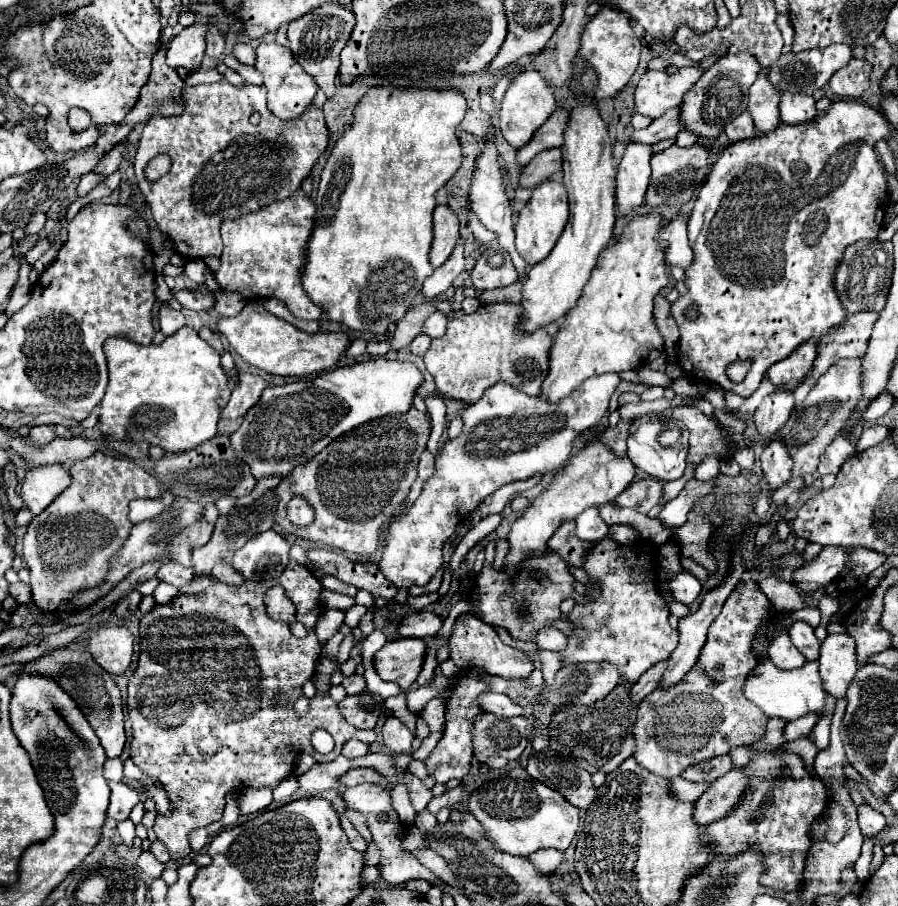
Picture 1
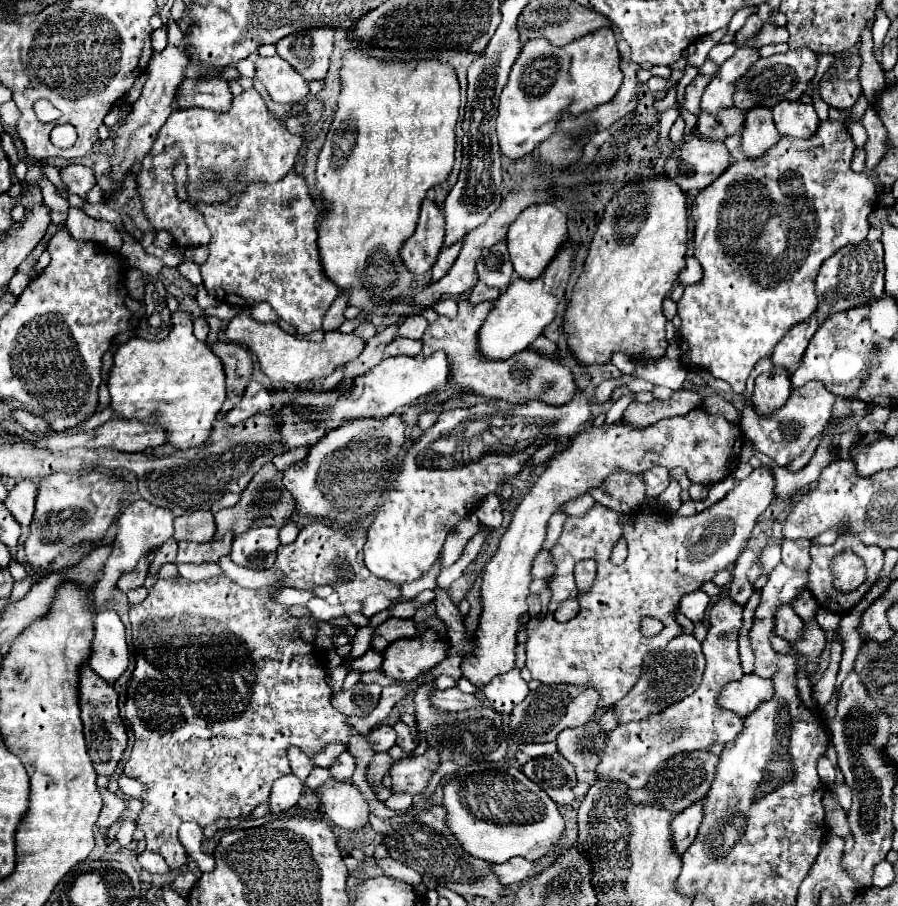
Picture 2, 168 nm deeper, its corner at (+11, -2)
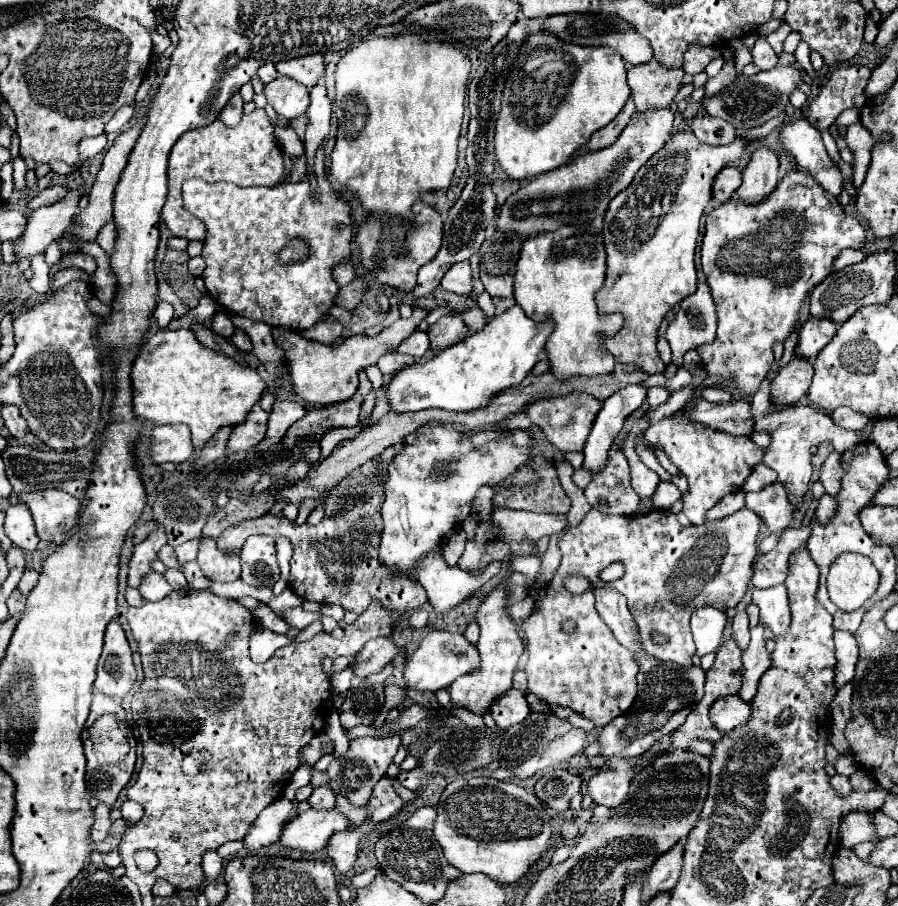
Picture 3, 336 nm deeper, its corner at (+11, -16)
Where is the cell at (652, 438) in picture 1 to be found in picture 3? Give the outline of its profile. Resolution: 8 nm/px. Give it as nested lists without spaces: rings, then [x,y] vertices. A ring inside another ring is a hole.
[[[658,486],[658,488],[654,490],[654,494],[652,494],[650,500],[652,500],[652,506],[654,506],[656,510],[670,510],[670,506],[672,506],[678,498],[682,498],[682,494],[680,494],[678,488]]]

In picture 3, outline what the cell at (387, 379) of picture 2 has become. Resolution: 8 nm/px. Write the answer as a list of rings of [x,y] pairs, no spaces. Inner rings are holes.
[[[518,304],[494,316],[486,326],[460,344],[438,352],[424,364],[402,368],[386,384],[390,410],[396,414],[418,412],[426,408],[442,408],[450,412],[470,412],[488,404],[488,400],[514,384],[518,384],[538,362],[548,336],[554,330],[552,320],[534,322]]]

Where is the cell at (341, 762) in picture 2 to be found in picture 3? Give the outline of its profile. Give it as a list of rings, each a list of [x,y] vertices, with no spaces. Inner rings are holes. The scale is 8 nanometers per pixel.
[[[320,786],[320,788],[314,788],[308,802],[312,808],[334,808],[336,794],[330,792],[330,786]]]

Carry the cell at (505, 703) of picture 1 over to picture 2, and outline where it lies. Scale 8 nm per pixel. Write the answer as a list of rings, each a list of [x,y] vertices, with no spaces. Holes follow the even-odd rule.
[[[446,688],[446,690],[434,690],[430,702],[438,710],[448,710],[448,712],[458,712],[466,708],[476,708],[482,706],[482,700],[476,694],[464,694],[458,688]]]

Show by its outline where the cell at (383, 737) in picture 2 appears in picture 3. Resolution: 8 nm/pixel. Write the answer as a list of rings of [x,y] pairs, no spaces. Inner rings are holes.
[[[388,736],[388,738],[354,738],[350,740],[348,752],[334,760],[328,766],[328,776],[330,776],[330,786],[336,794],[346,796],[354,806],[364,806],[372,794],[374,784],[386,774],[388,766],[392,764],[392,758],[398,750],[400,736]]]

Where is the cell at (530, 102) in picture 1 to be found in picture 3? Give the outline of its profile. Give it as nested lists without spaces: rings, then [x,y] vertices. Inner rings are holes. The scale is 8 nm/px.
[[[534,28],[528,42],[520,50],[520,58],[514,64],[514,70],[508,74],[502,98],[502,110],[496,122],[496,158],[502,170],[516,180],[534,178],[542,172],[554,170],[570,160],[570,154],[580,150],[592,132],[600,130],[612,122],[618,112],[624,108],[630,96],[626,84],[626,66],[622,56],[612,48],[584,48],[562,44],[554,36]]]

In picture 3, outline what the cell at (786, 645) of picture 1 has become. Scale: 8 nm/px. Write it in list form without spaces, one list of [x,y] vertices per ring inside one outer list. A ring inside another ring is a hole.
[[[760,622],[758,626],[750,628],[750,644],[748,648],[742,652],[742,690],[740,690],[740,698],[750,702],[756,694],[758,694],[758,684],[762,674],[770,668],[770,654],[764,648],[764,624]]]

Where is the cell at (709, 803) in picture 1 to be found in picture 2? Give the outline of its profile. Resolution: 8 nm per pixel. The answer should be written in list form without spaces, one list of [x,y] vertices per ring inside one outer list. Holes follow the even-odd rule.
[[[700,802],[688,806],[686,810],[682,810],[680,814],[674,816],[674,820],[670,822],[670,830],[672,830],[672,844],[678,854],[684,854],[686,848],[694,842],[700,822],[702,822],[702,804]]]

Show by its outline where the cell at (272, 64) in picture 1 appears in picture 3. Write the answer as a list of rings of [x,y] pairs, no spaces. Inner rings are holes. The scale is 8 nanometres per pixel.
[[[278,76],[270,84],[266,84],[264,96],[266,96],[268,104],[276,110],[276,114],[286,120],[294,120],[294,118],[302,116],[310,106],[308,88],[298,84],[296,80],[284,78],[284,76]]]

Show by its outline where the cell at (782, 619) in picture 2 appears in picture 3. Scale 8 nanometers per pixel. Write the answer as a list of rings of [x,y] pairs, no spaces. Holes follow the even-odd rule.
[[[778,584],[766,590],[752,590],[752,602],[760,608],[760,620],[772,630],[774,636],[782,636],[790,626],[790,608],[786,586]]]

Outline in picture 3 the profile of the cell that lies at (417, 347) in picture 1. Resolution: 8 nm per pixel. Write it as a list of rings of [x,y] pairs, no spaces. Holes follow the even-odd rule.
[[[390,352],[390,354],[382,356],[376,366],[380,368],[380,372],[382,372],[384,376],[390,376],[390,374],[398,372],[400,368],[406,368],[406,366],[410,366],[410,364],[414,364],[414,362],[416,362],[414,356],[404,356],[404,354],[400,354],[400,352]]]

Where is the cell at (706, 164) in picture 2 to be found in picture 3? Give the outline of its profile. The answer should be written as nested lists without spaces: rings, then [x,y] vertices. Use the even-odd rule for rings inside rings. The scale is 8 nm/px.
[[[736,166],[722,168],[722,172],[718,172],[718,176],[714,178],[714,192],[712,192],[710,208],[724,204],[738,186],[740,186],[740,168]]]

